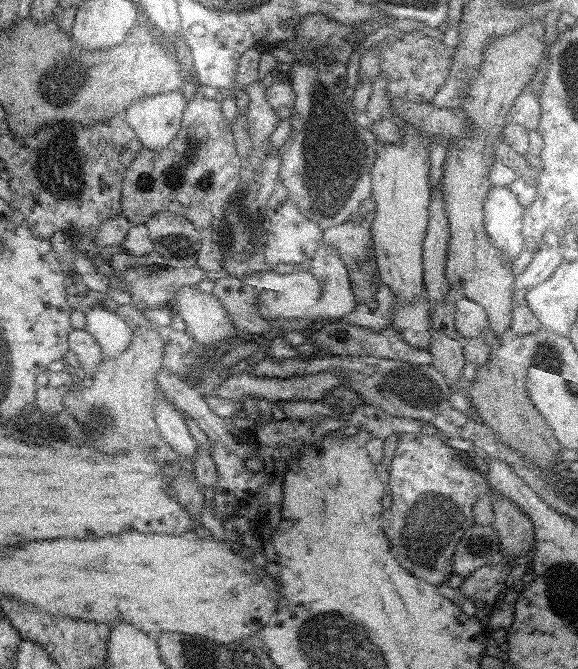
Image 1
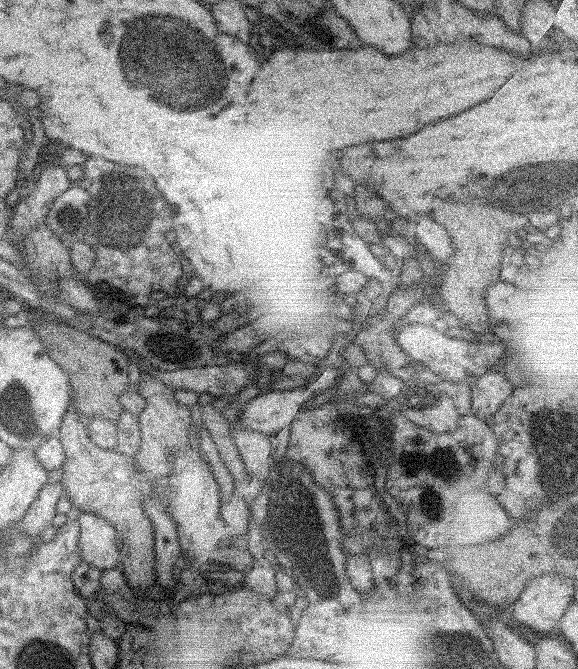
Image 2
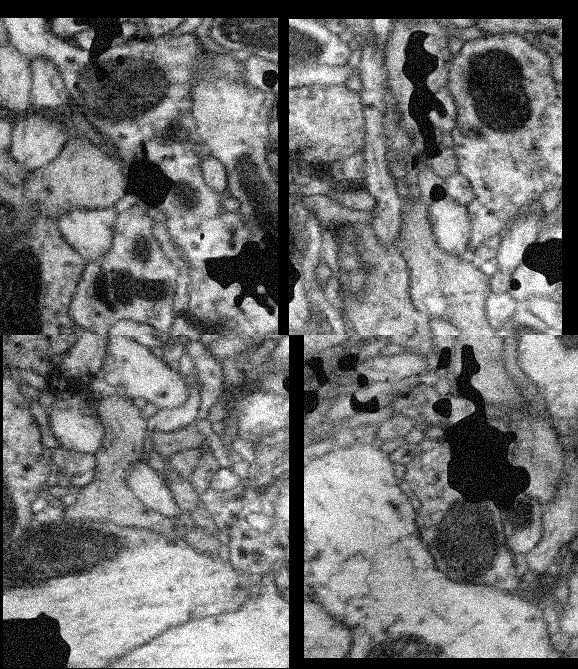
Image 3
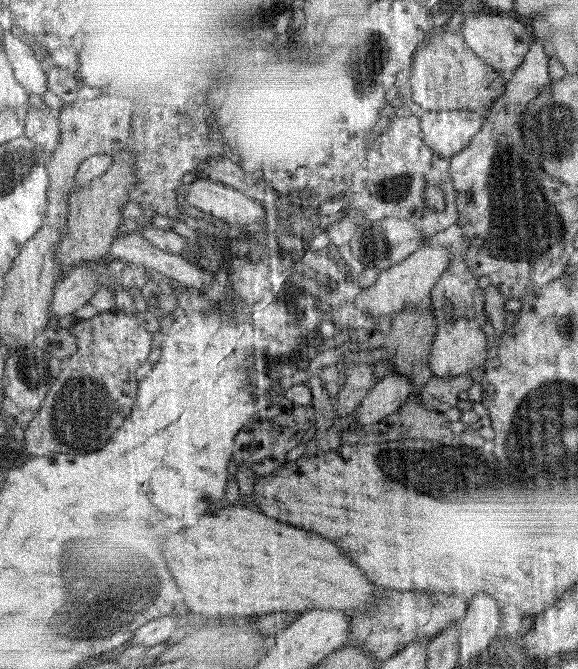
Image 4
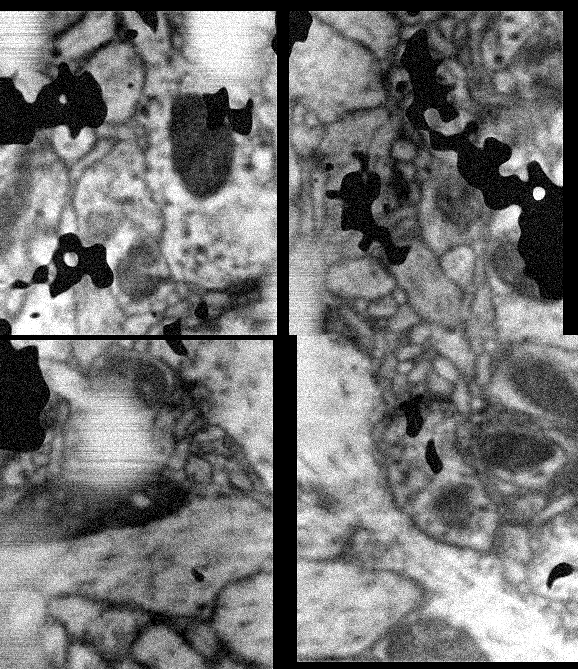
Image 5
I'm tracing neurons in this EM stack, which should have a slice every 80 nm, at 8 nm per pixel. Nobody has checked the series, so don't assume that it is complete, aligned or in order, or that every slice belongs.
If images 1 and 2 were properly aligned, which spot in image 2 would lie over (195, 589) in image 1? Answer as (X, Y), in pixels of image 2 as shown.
(333, 96)

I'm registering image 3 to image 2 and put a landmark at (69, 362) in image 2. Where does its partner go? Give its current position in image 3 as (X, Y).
(517, 382)

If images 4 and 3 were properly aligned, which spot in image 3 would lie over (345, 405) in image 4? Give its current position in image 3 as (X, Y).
(177, 488)

